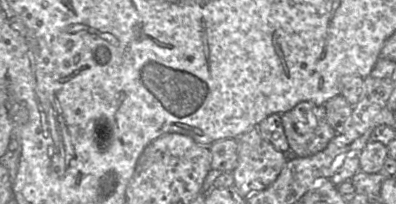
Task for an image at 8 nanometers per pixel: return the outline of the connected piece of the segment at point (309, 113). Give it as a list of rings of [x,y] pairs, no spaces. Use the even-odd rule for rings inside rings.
[[[301,101],[281,118],[293,156],[312,156],[322,151],[336,135],[327,121],[324,105]]]

